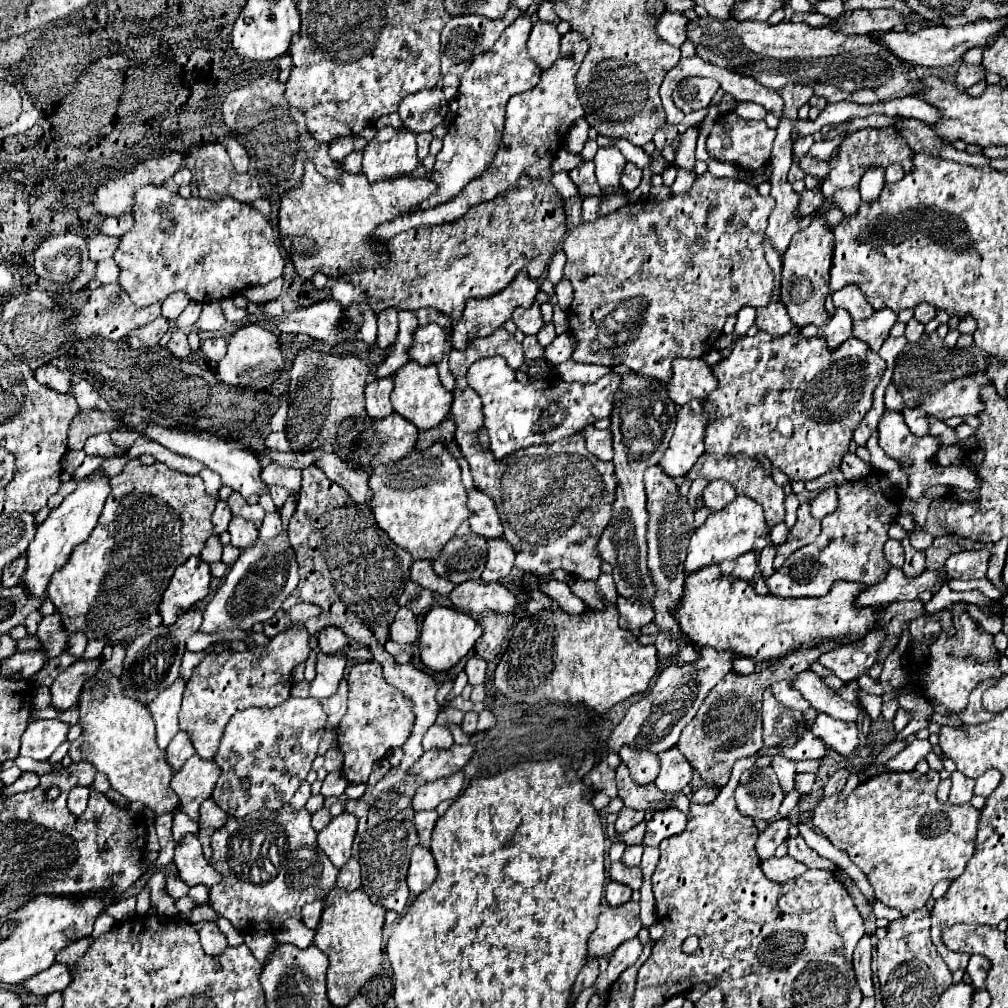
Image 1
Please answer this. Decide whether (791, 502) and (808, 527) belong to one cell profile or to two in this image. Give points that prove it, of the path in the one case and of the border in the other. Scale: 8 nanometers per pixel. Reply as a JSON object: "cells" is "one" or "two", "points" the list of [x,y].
{"cells":"two","points":[[790,529],[792,529],[794,527],[794,524],[796,523],[797,511],[801,500]]}

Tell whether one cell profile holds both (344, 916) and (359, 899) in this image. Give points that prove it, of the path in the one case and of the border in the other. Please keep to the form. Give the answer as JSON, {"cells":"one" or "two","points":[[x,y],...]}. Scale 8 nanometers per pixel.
{"cells":"one","points":[[345,917]]}

